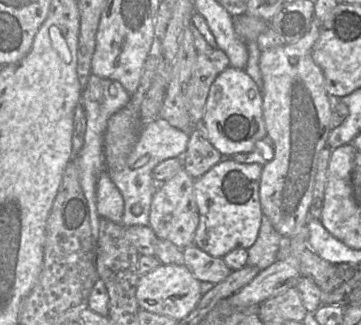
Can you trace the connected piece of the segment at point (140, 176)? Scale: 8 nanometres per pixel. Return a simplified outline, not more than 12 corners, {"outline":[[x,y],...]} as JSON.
{"outline":[[157,117],[110,179],[124,227],[149,226],[152,170],[183,157],[190,135]]}

